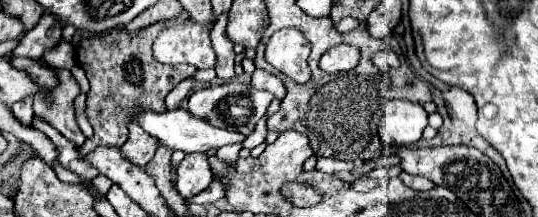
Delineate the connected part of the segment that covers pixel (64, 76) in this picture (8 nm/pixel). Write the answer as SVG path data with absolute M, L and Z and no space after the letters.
M56 70L60 78L60 86L52 88L52 106L46 106L46 100L42 96L34 98L34 114L46 120L50 126L54 126L66 140L70 140L74 146L84 144L84 134L80 132L76 118L74 118L74 106L72 102L80 94L80 86L74 80L70 70Z

